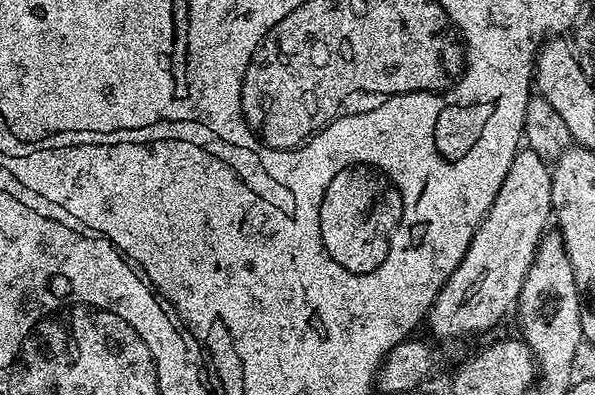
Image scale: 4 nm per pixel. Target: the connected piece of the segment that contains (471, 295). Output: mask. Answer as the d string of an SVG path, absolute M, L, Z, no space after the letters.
M528 148L520 149L519 153L514 156L513 165L510 166L504 182L498 188L493 206L483 217L481 226L475 229L465 258L443 284L437 298L434 299L433 306L430 307L425 326L435 337L441 340L453 340L469 334L485 332L510 309L511 311L514 309L518 303L521 286L524 285L525 274L532 265L539 242L548 227L553 212L551 204L552 178L548 163L535 151Z

